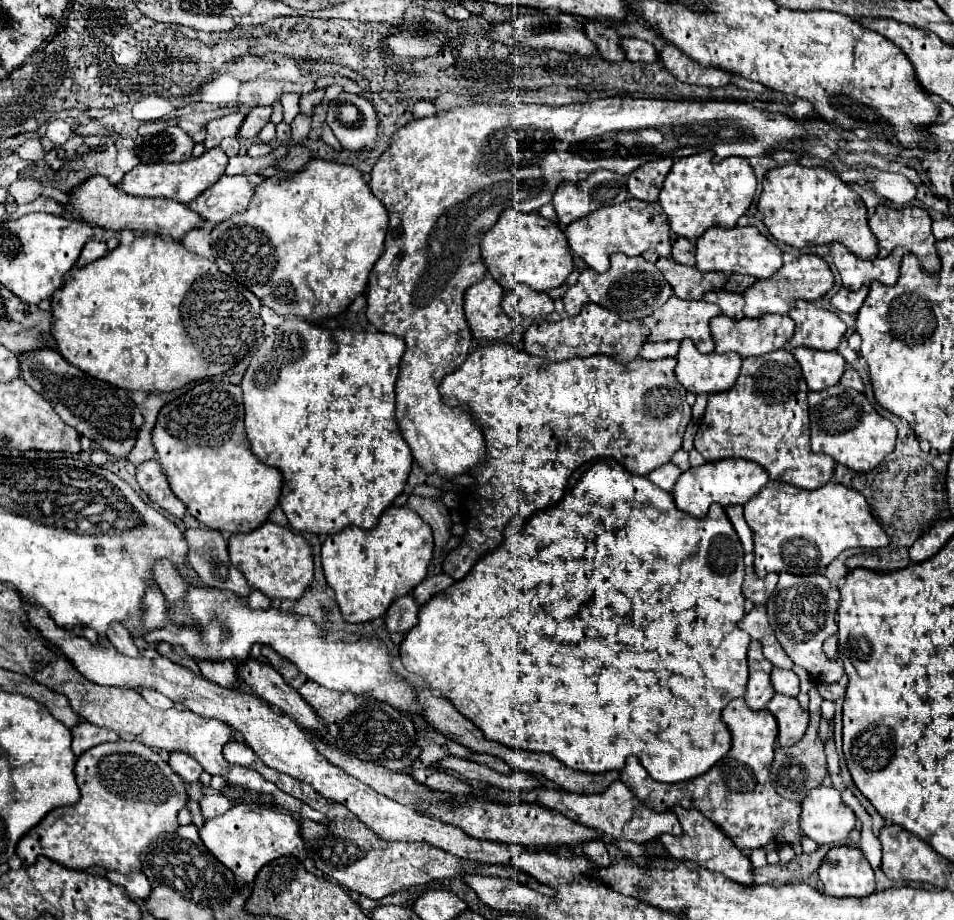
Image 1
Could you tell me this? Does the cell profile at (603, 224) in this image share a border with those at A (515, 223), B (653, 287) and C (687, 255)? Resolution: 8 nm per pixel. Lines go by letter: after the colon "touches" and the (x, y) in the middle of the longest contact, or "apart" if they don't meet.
A: touches (569, 245)
B: touches (609, 262)
C: touches (671, 244)

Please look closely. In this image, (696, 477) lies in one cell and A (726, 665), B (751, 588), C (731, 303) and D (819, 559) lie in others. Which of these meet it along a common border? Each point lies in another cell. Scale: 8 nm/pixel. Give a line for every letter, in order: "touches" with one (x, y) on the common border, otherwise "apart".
A: touches (688, 513)
B: apart
C: apart
D: touches (757, 493)

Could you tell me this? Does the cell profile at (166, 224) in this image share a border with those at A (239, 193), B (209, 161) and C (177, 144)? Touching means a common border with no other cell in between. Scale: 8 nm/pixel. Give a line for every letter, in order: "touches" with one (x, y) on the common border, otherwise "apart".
A: touches (196, 213)
B: touches (152, 197)
C: apart

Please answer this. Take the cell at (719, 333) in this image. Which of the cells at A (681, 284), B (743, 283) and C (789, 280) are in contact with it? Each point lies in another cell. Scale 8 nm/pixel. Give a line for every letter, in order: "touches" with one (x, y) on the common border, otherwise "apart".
A: apart
B: apart
C: touches (765, 313)

